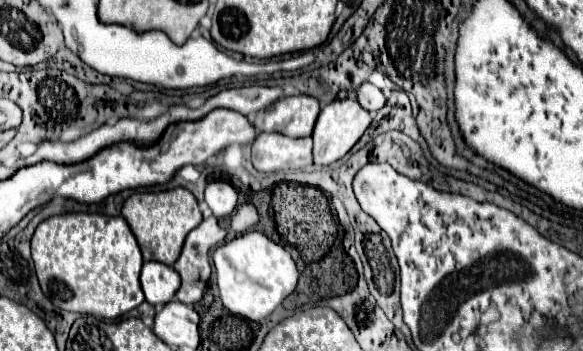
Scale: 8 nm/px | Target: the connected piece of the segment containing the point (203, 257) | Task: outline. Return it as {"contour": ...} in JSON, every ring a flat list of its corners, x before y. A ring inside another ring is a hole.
{"contour":[[212,215,204,219,188,237,182,249,182,255,174,269,182,277,182,287,176,293,180,303,194,305,202,299,206,283,212,275,208,253,212,247,220,245,226,239,226,229,218,225,218,219]]}

